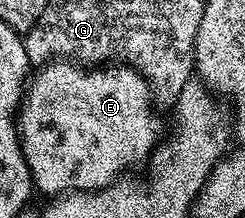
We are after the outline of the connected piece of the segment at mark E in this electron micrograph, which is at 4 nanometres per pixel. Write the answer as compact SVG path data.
M56 60L48 62L36 74L39 75L36 78L34 75L30 79L23 100L19 104L17 125L19 128L19 143L23 149L25 164L31 173L31 185L38 193L40 190L43 194L49 194L48 196L60 196L72 191L99 191L111 185L116 179L122 179L125 174L123 170L131 170L134 166L141 165L142 162L144 165L150 159L152 150L155 149L161 135L164 133L163 122L155 115L157 110L153 105L153 95L147 80L142 78L135 70L132 70L130 66L126 64L107 64L102 68L88 68L74 60Z

